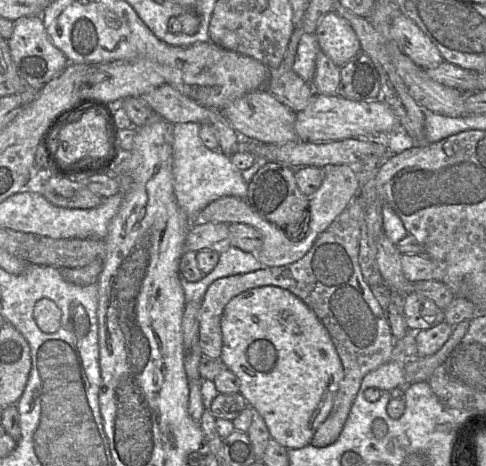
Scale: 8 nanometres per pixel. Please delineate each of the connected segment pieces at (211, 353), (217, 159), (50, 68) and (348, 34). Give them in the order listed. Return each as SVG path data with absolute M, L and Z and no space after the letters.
M355 195L300 260L215 280L205 293L199 313L199 343L202 352L205 356L220 359L223 346L222 314L230 300L247 290L260 286L278 286L292 292L315 312L328 329L344 368L344 378L333 407L309 444L316 448L329 446L338 439L363 378L394 358L395 339L389 321L359 264L362 213L360 197Z
M181 122L173 125L174 137L174 196L190 226L200 221L200 212L212 201L224 196L246 198L248 182L237 169L230 156L220 150L207 148L199 136L200 124Z
M28 16L14 22L12 36L7 40L19 76L33 89L40 90L68 65L65 54L50 40L41 16Z
M334 9L323 15L314 34L321 51L339 67L345 65L361 50L354 28Z

